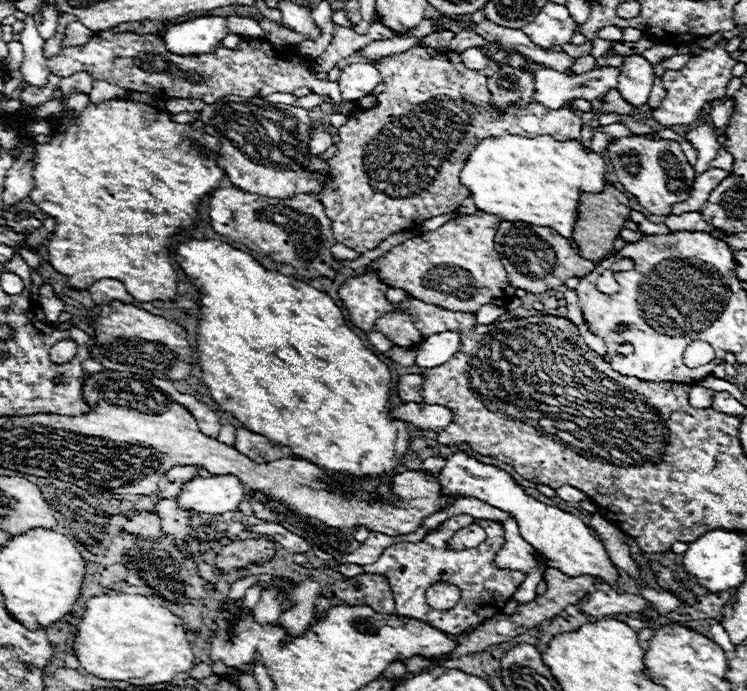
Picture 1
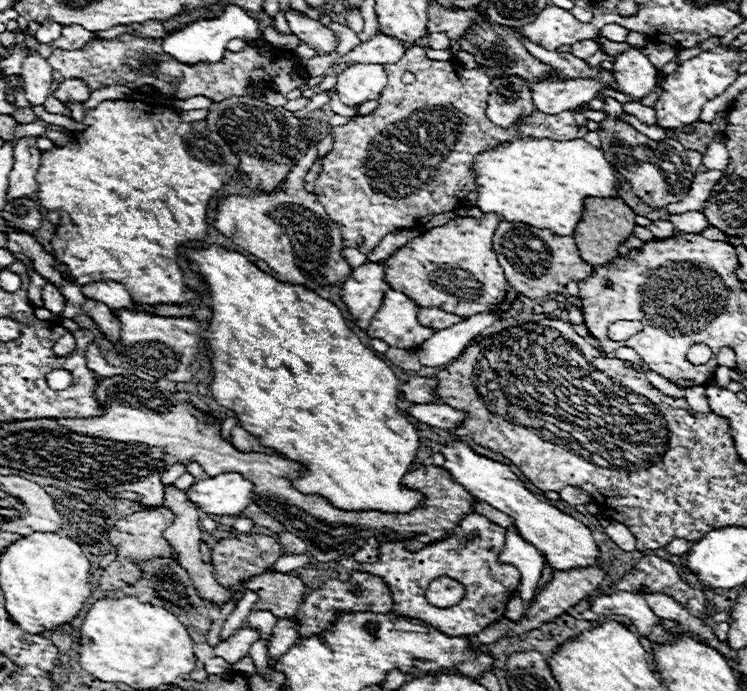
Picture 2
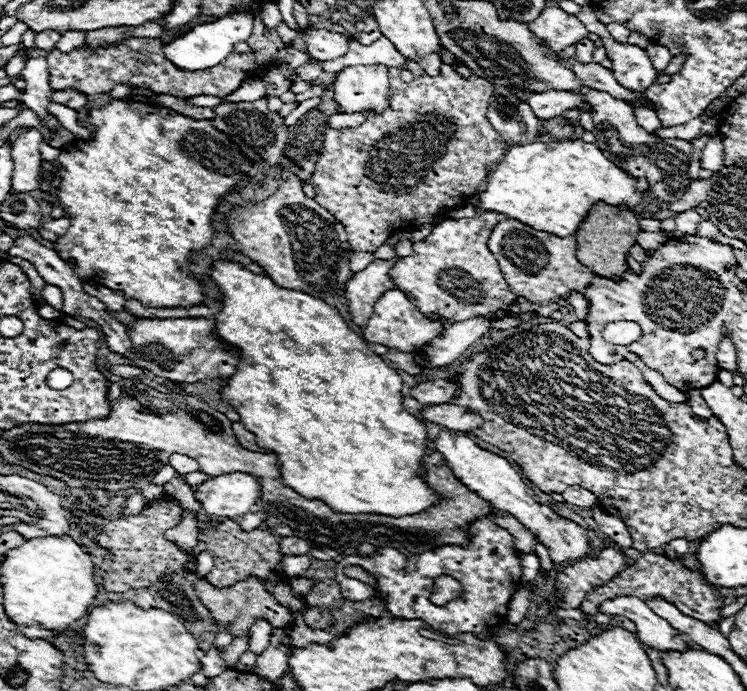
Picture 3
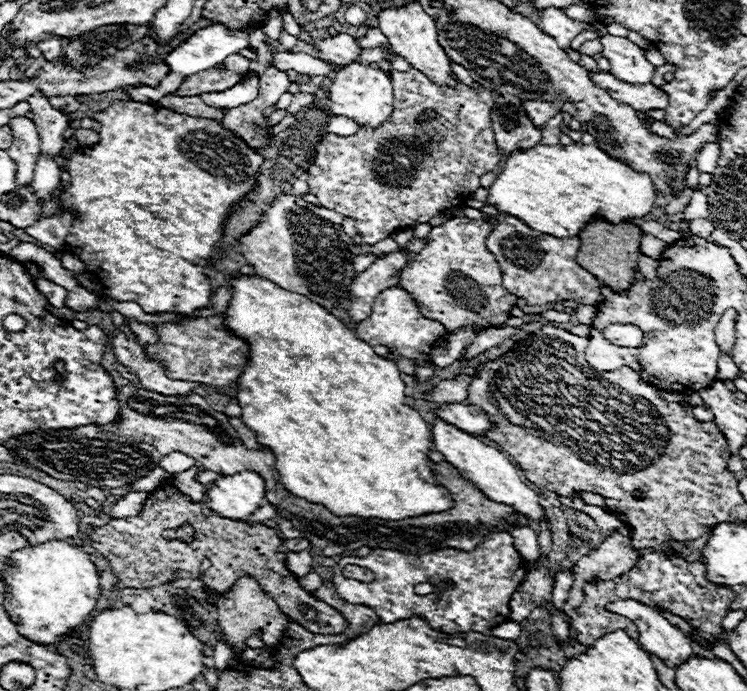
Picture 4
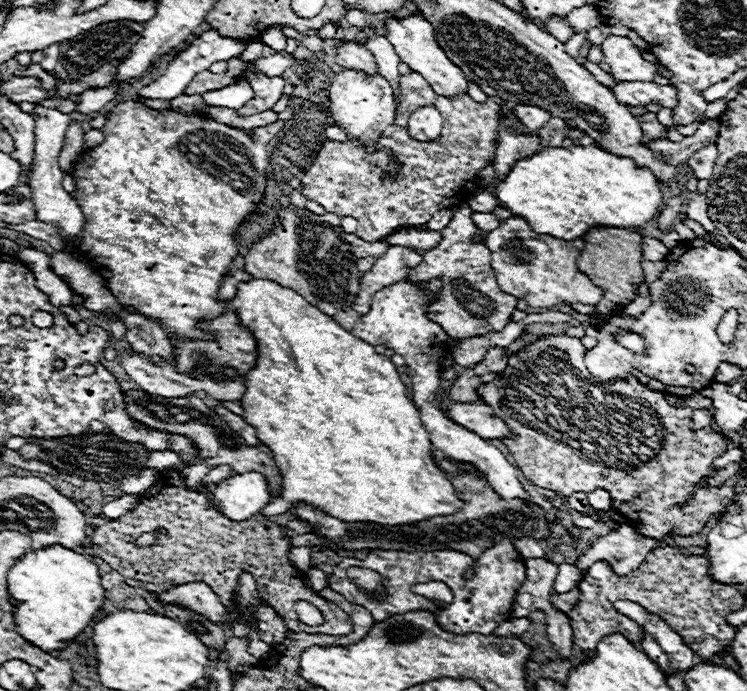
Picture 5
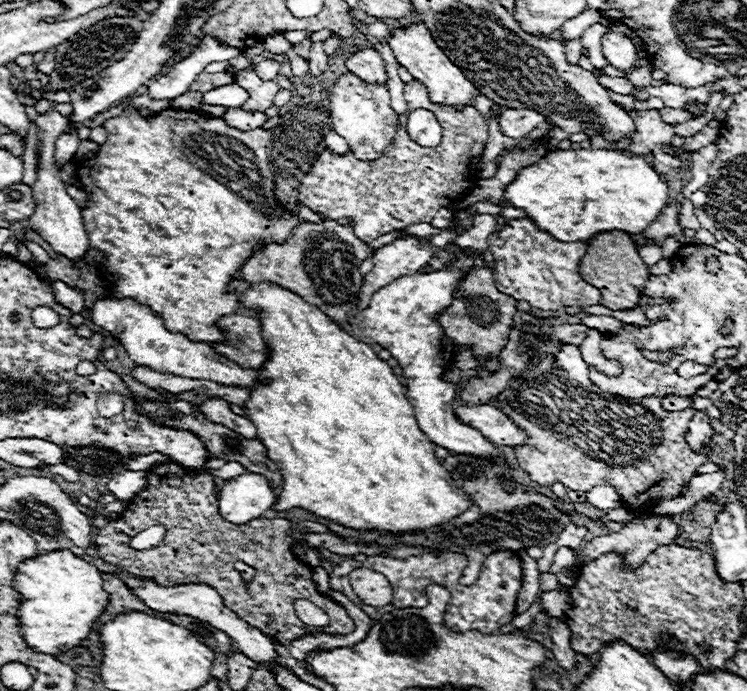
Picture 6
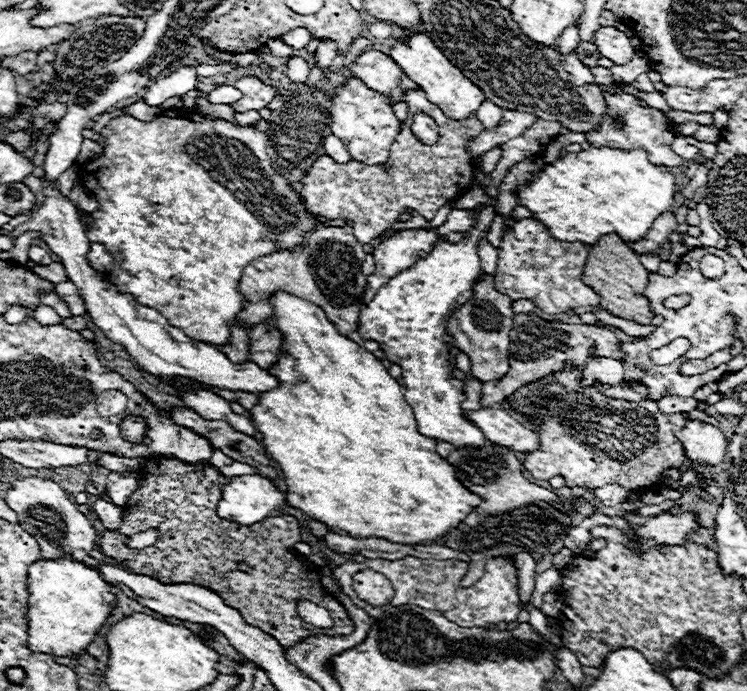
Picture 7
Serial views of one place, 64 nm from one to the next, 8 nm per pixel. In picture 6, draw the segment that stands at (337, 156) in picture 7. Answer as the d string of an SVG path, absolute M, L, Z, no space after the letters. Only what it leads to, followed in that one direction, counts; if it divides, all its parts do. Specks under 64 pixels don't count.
M330 130L330 132L324 136L324 142L326 142L326 146L332 148L334 152L346 152L346 148L348 148L346 140L344 140L340 134L336 134L334 130Z

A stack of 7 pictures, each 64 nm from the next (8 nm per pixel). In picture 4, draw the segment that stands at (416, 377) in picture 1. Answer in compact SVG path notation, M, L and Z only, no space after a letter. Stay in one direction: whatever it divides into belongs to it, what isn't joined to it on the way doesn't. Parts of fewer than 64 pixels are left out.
M458 376L454 380L442 380L432 390L424 392L422 398L428 402L436 402L436 404L462 402L466 398L468 382L470 382L470 376Z

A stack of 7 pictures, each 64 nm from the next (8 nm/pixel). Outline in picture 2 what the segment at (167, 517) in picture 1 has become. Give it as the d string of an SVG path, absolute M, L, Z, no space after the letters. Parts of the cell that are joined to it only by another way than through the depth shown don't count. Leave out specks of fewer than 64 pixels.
M166 488L166 496L164 496L164 502L162 502L164 508L168 508L172 514L174 514L174 522L164 530L164 538L170 542L170 546L176 550L178 554L178 562L180 566L184 566L188 570L188 574L192 576L194 580L194 586L198 588L200 596L206 598L206 600L212 600L216 602L218 606L222 606L224 602L228 602L230 598L230 590L224 590L216 580L214 580L214 568L212 564L206 564L202 560L202 554L200 554L200 544L202 544L202 530L200 530L200 510L192 504L188 504L188 498L186 498L186 492L184 490L174 490L174 488Z

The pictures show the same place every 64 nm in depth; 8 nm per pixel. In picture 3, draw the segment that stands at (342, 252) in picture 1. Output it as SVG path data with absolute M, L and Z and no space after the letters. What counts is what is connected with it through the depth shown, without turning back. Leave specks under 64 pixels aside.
M350 252L350 268L356 272L356 270L362 270L366 268L370 262L374 260L374 256L370 252Z

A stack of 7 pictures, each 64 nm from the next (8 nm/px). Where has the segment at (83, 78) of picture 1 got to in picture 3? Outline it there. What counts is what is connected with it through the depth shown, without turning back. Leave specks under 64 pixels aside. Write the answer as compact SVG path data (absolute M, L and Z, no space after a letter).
M66 88L66 90L58 90L52 94L52 100L58 102L58 104L64 104L68 108L82 108L86 102L88 102L88 96L80 90L74 90L74 88Z

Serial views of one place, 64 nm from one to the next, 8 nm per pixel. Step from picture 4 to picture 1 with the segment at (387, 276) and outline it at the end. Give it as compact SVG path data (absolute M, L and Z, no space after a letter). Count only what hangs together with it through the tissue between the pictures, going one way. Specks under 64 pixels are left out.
M358 274L340 286L340 300L352 316L352 324L364 332L372 332L376 320L392 312L386 300L388 286L376 274Z

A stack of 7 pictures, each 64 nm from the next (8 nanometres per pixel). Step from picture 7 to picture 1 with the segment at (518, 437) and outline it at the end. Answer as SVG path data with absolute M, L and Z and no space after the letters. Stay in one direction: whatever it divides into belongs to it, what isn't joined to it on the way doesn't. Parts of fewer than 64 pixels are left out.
M406 402L400 404L390 412L392 420L402 420L418 430L440 430L450 424L452 412L444 406L436 404L416 404L416 402Z

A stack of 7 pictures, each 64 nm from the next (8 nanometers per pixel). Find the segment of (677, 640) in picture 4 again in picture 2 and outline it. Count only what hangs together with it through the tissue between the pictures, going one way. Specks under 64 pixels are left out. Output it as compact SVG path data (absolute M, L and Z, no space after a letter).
M616 592L616 594L610 594L610 596L596 596L590 604L590 610L594 614L600 614L600 616L610 616L610 614L628 616L636 624L638 634L648 636L652 642L664 644L664 642L672 640L672 636L668 634L666 628L656 626L658 618L650 610L650 606L646 604L642 594Z

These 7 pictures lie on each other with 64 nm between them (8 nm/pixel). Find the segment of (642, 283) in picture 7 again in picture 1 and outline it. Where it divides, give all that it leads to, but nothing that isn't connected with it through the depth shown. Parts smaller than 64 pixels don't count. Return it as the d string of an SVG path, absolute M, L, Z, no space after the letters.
M606 182L604 190L598 192L598 194L580 192L578 216L576 216L576 222L574 222L572 238L580 244L582 258L586 258L586 260L602 260L604 256L612 254L614 238L618 236L618 230L624 228L624 220L628 220L628 218L630 218L628 198L620 190L616 190L610 182Z

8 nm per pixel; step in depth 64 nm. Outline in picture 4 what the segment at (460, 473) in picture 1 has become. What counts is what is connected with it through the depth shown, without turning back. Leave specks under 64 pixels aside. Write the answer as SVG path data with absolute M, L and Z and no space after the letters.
M434 420L432 422L432 436L434 436L434 448L438 452L444 454L446 462L454 468L458 468L462 472L462 476L472 482L476 488L480 488L484 492L484 496L488 496L490 500L498 502L498 504L508 504L512 506L518 514L526 516L532 522L542 522L544 516L544 508L538 504L538 496L534 490L530 490L518 476L516 466L496 448L486 446L484 442L480 442L476 436L466 434L450 424L444 424L442 420Z

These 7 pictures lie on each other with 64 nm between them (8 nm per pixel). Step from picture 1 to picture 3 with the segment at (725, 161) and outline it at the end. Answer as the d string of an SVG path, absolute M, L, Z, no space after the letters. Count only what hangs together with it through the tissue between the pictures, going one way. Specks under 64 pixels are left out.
M714 136L706 142L706 146L700 152L700 162L702 168L710 172L718 172L724 166L724 144L720 136Z

